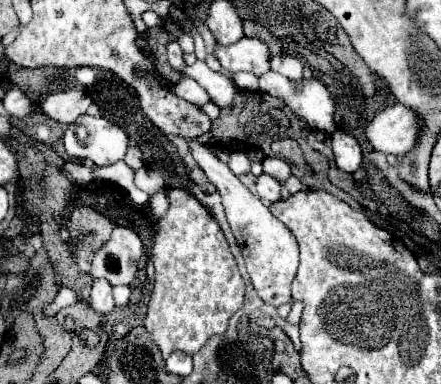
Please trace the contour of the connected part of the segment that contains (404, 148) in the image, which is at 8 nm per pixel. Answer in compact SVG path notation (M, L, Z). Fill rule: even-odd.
M397 103L377 113L365 131L375 151L401 157L417 147L425 131L425 119L417 111Z

